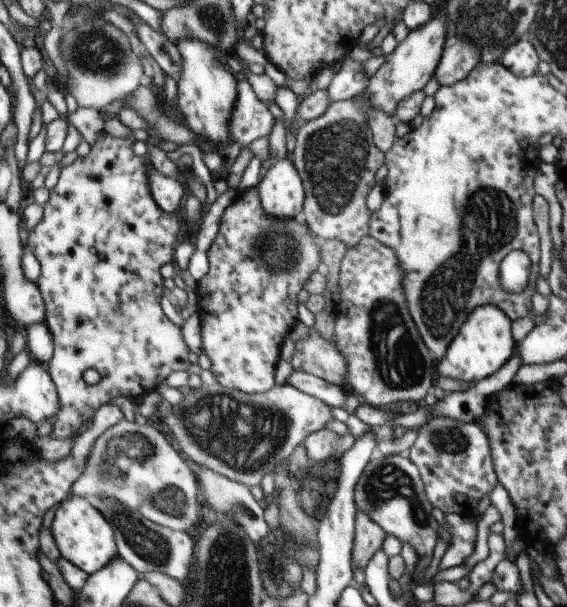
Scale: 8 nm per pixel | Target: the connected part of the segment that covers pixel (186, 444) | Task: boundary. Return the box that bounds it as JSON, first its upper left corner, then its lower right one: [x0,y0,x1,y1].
[165,383,334,486]

